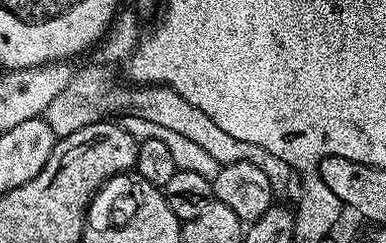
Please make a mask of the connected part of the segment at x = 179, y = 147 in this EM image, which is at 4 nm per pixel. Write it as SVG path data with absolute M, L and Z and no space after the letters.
M91 64L82 72L78 71L74 75L67 90L63 90L55 96L55 102L51 102L51 106L47 106L47 110L43 113L43 119L46 124L51 126L55 135L60 138L67 134L75 134L75 130L83 130L83 126L102 123L106 118L112 117L109 115L113 111L121 110L131 102L131 110L137 116L129 116L123 120L123 127L127 130L127 134L131 134L131 138L135 138L139 142L159 138L159 142L165 143L167 150L171 150L179 172L200 174L202 178L213 181L219 174L221 165L251 162L255 166L259 166L259 170L263 170L263 174L267 174L267 182L271 182L273 191L277 194L281 194L281 191L288 186L289 179L290 182L294 179L294 169L287 162L283 162L283 158L275 158L275 154L263 150L263 146L251 146L251 142L243 142L243 138L231 138L231 134L226 134L218 124L211 122L211 118L207 118L207 114L203 114L203 110L199 110L199 106L191 106L191 102L187 102L187 98L183 98L183 94L177 94L175 90L160 84L128 87L125 89L121 84L113 84L113 72L107 65Z

